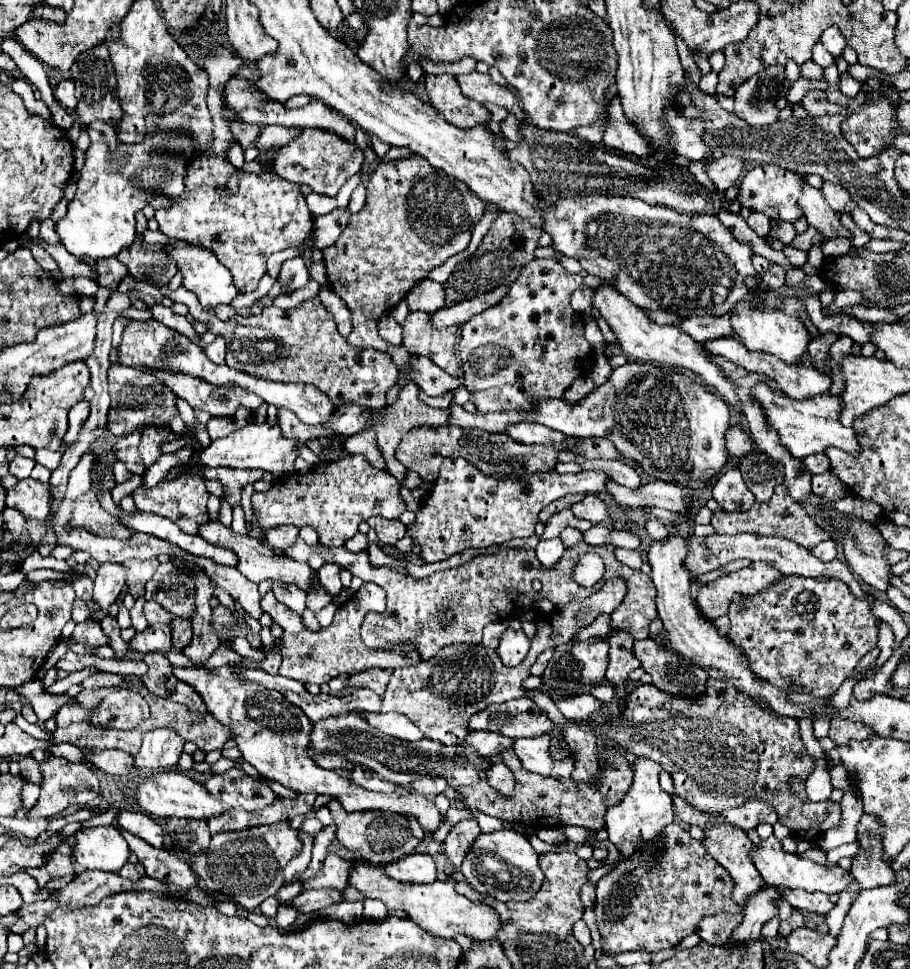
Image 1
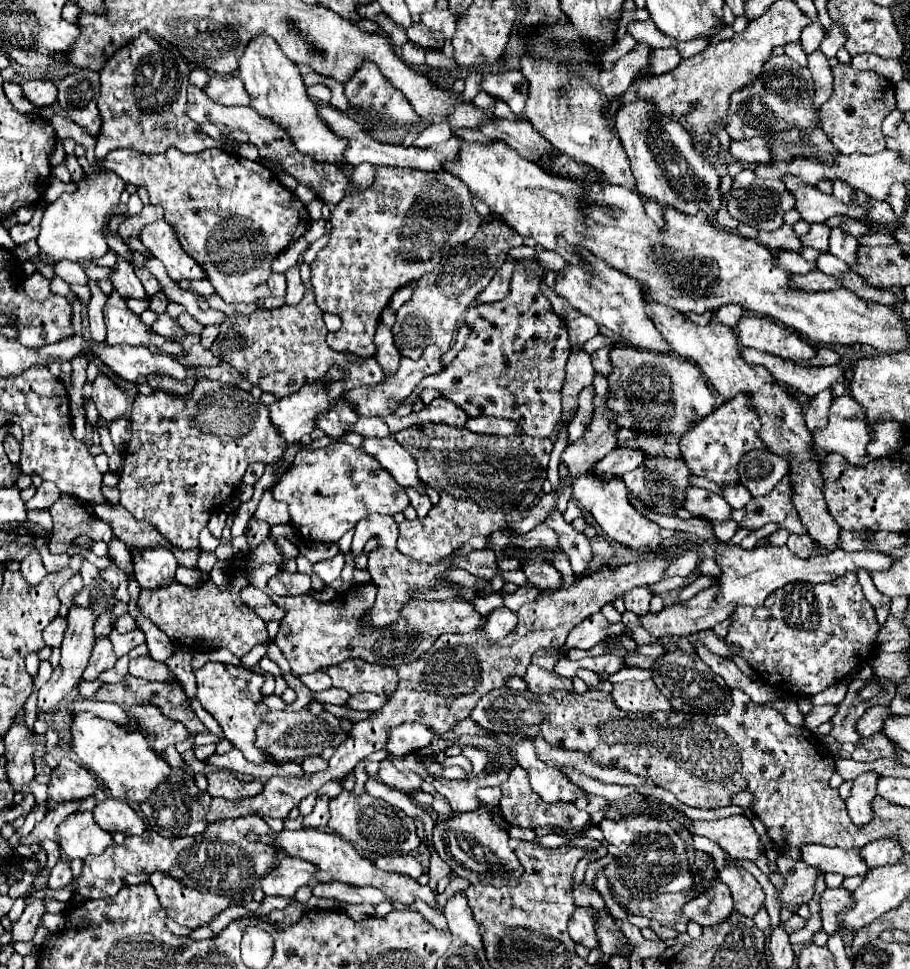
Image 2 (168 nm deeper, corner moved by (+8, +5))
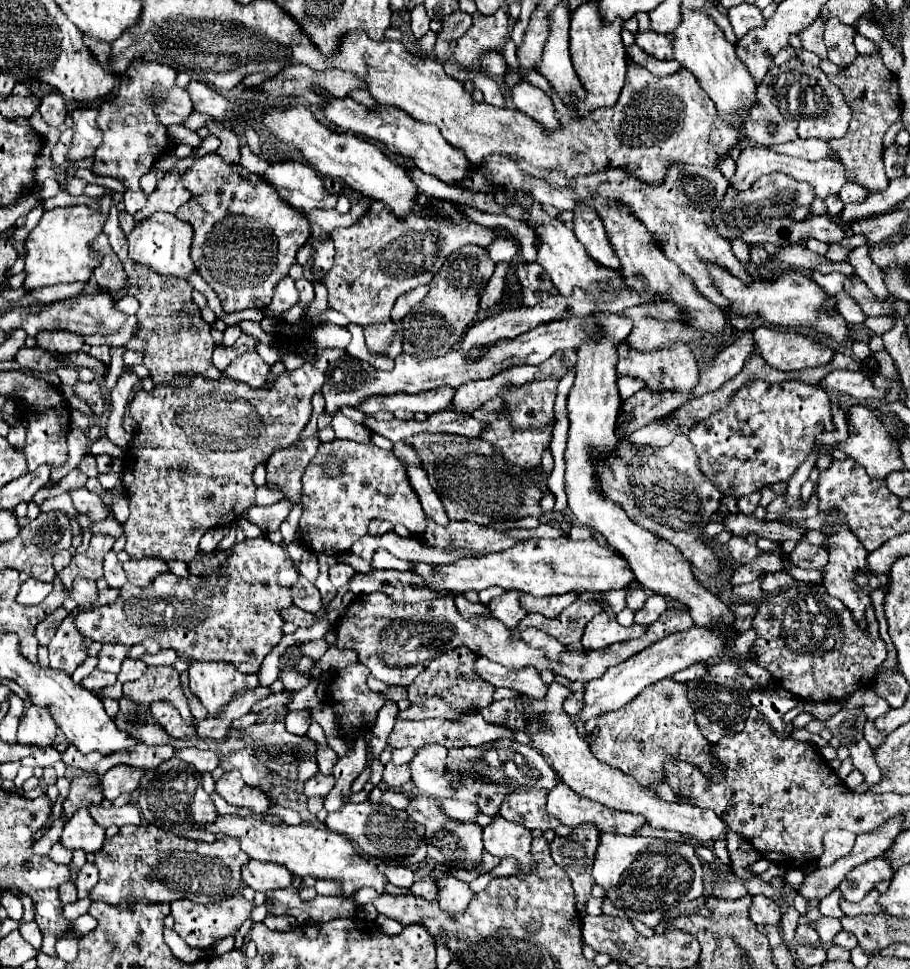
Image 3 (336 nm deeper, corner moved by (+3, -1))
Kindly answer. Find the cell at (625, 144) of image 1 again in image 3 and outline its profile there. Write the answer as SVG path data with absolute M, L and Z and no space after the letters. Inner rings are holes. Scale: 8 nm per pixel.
M640 31L636 35L636 45L656 59L672 59L672 37L654 31Z

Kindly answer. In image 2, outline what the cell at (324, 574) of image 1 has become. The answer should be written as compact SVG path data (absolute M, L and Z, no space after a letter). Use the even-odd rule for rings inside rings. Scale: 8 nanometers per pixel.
M335 555L333 559L327 559L327 561L319 561L313 565L315 573L325 581L325 585L331 585L343 571L345 567L345 555Z

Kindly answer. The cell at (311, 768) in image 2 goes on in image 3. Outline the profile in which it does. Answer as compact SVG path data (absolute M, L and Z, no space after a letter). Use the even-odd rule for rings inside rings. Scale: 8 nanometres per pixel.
M316 773L314 777L310 777L304 785L304 795L306 797L314 797L314 795L328 795L328 791L334 787L334 775L324 775L324 773Z

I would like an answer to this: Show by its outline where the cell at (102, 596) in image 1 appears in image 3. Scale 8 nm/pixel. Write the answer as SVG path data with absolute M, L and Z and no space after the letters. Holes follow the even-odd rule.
M30 705L18 727L18 743L46 749L52 745L56 731L58 725L54 723L52 711L48 707Z

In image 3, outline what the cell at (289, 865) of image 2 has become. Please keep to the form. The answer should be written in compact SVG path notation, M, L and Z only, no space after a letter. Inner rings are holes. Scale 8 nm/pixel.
M250 861L246 867L242 867L242 879L254 891L266 893L266 891L276 891L276 889L288 889L294 881L294 875L278 863Z

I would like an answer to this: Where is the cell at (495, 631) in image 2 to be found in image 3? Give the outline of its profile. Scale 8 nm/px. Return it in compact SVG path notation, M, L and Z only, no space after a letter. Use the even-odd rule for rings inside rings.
M506 591L504 595L494 597L488 603L488 609L490 609L492 617L500 619L508 631L512 631L516 627L516 623L524 617L524 609L518 603L520 595L522 593L518 593L518 591Z

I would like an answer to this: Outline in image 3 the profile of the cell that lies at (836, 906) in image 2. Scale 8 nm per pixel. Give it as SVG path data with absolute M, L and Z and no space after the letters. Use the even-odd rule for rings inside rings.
M870 891L862 901L846 901L844 897L840 897L840 909L844 911L846 917L854 917L854 915L862 915L862 913L882 913L882 909L878 907L878 891Z

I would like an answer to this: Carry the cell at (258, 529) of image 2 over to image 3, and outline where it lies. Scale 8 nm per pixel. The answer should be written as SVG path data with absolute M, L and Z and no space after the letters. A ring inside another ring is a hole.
M238 517L238 519L236 519L236 525L238 525L238 527L242 527L242 531L244 531L244 535L246 535L246 539L244 539L244 541L250 541L250 539L254 539L254 537L260 537L260 535L262 535L262 529L260 529L258 525L250 523L250 521L248 521L248 519L244 519L244 517Z

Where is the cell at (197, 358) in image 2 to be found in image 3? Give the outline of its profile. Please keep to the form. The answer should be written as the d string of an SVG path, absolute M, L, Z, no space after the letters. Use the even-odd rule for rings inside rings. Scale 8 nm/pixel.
M112 209L112 215L108 217L104 225L104 233L108 235L108 241L114 249L114 253L120 257L126 273L128 273L128 287L120 293L112 293L114 301L120 301L124 295L132 295L140 301L140 309L136 313L138 325L142 327L138 337L132 337L126 343L126 349L144 351L144 367L150 371L150 377L154 385L172 383L176 377L194 377L204 375L211 380L218 380L222 373L212 363L212 351L216 347L214 339L210 337L210 325L200 319L200 311L196 303L192 301L192 287L184 279L170 279L164 275L158 275L150 267L142 267L140 263L134 263L128 257L128 247L124 241L124 231L118 221L118 209Z

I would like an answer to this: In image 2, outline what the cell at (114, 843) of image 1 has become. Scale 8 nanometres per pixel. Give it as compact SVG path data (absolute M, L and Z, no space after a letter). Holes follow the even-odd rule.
M91 811L71 813L57 827L57 835L61 841L61 851L69 859L85 859L87 855L101 855L105 847L113 845L111 833L95 823Z

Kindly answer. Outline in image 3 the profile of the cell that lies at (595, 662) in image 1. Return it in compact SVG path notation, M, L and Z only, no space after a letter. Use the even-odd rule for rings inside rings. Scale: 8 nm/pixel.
M602 611L600 615L594 615L594 619L590 619L580 643L586 651L604 649L604 647L608 647L612 643L618 643L618 641L636 639L644 631L646 631L646 625L636 625L634 623L630 627L622 627L618 621L608 619L608 615Z

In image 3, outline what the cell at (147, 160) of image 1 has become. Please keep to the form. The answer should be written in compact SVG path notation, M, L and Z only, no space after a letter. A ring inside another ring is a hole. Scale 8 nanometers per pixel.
M104 189L98 197L100 207L92 209L88 205L74 205L74 207L56 207L44 211L40 223L30 231L26 239L26 289L38 289L56 283L74 283L74 281L88 281L92 271L102 263L102 255L90 251L90 243L102 233L102 227L110 213L114 191Z

